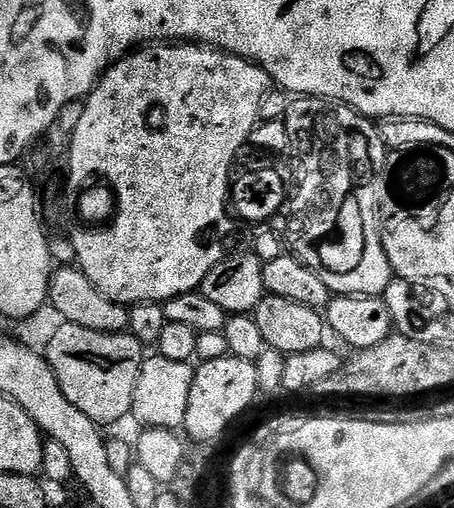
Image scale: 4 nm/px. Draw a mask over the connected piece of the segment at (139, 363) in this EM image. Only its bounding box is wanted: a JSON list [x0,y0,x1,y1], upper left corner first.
[46,323,146,427]

